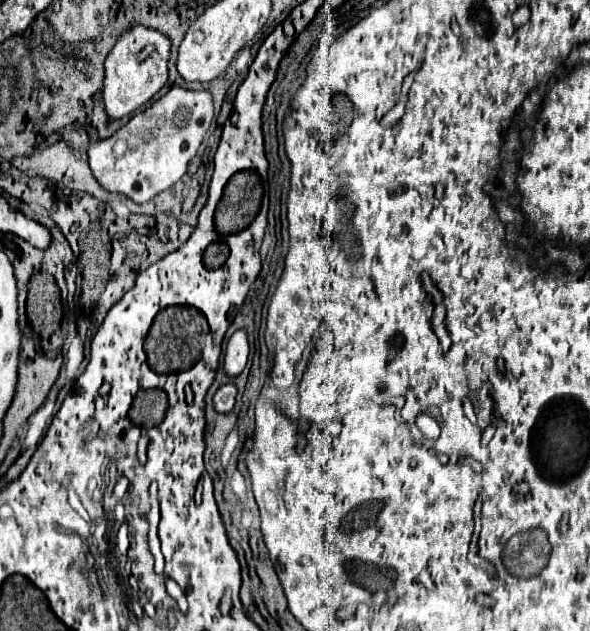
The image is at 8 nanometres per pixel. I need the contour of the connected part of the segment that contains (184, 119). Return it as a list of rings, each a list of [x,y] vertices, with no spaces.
[[[173,87],[143,113],[137,113],[125,127],[109,139],[89,147],[89,167],[97,181],[111,193],[127,195],[135,203],[147,203],[161,191],[171,189],[189,169],[191,159],[213,121],[213,95],[209,91],[189,91]]]

